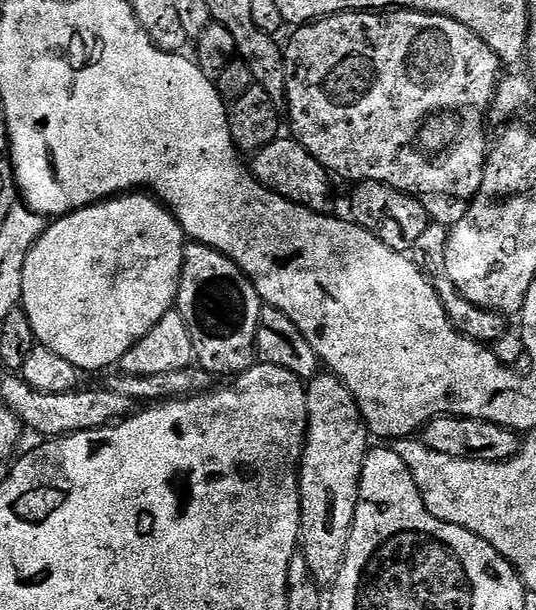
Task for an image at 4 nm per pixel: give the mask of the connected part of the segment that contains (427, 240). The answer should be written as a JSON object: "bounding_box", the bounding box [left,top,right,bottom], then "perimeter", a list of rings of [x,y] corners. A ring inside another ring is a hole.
{"bounding_box":[411,221,507,344],"perimeter":[[[430,221],[429,227],[419,235],[419,240],[415,240],[411,251],[413,263],[419,267],[426,280],[435,288],[435,292],[439,296],[451,324],[463,337],[469,338],[472,342],[478,344],[492,344],[502,341],[506,337],[504,335],[505,322],[507,322],[506,315],[499,314],[495,310],[484,310],[482,306],[471,304],[471,300],[464,298],[459,292],[459,288],[455,288],[451,275],[447,273],[447,240],[449,239],[449,232],[450,227]]]}

